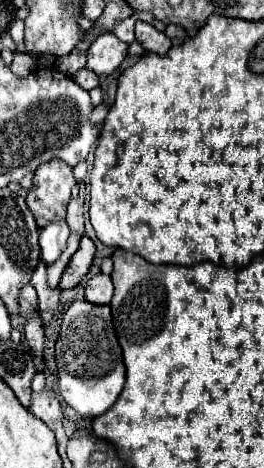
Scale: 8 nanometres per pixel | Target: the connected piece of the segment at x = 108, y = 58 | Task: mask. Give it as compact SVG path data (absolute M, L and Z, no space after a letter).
M107 32L97 36L97 40L91 44L87 52L87 68L93 70L95 74L113 74L121 62L125 60L129 50L129 44L119 40L115 34Z

